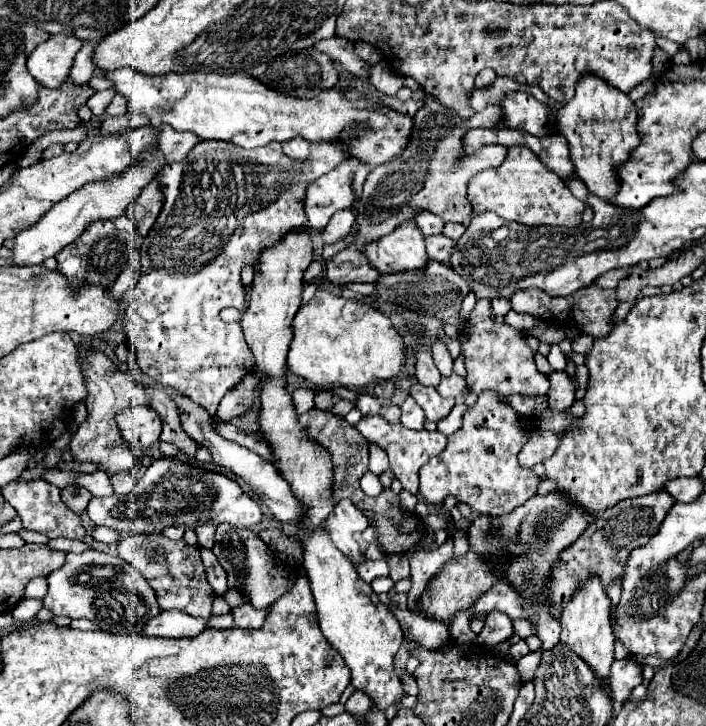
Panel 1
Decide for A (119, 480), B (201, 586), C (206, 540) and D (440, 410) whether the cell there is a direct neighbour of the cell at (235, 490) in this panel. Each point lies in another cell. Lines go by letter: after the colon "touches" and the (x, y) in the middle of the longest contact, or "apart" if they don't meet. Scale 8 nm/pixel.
A: touches (131, 490)
B: touches (141, 532)
C: touches (205, 522)
D: apart

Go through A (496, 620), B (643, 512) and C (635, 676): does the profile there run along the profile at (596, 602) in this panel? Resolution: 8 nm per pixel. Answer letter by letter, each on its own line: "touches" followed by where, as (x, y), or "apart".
A: apart
B: touches (579, 585)
C: touches (609, 671)

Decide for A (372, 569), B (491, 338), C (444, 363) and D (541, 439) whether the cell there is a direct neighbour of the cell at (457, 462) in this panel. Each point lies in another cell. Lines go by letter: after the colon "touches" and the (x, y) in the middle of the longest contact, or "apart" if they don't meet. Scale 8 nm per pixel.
A: apart
B: touches (490, 389)
C: apart
D: touches (520, 450)

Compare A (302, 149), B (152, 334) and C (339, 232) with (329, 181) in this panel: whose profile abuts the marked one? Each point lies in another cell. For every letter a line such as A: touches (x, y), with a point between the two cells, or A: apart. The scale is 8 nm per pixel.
A: apart
B: touches (312, 182)
C: touches (332, 216)

